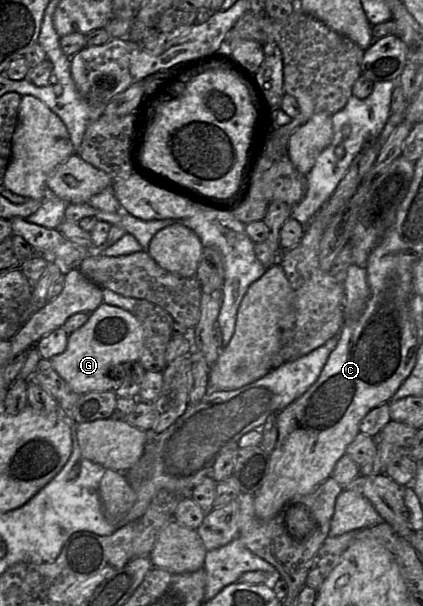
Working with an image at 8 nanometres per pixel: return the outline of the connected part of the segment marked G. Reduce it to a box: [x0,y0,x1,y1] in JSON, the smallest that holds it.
[50,302,144,395]

